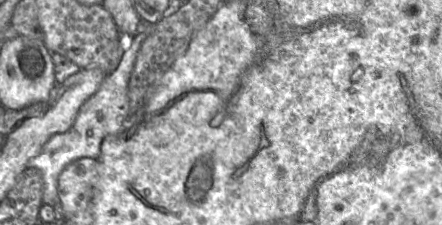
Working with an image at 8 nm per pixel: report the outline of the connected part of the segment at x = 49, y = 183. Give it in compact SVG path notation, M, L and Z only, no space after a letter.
M142 28L136 35L131 36L127 45L125 44L125 51L118 67L106 75L97 92L81 106L72 126L64 133L53 135L44 145L41 153L29 161L28 167L38 169L43 176L43 205L53 205L58 209L58 179L62 170L69 163L81 158L97 160L104 138L123 130L129 116L128 84L144 37L145 32Z

